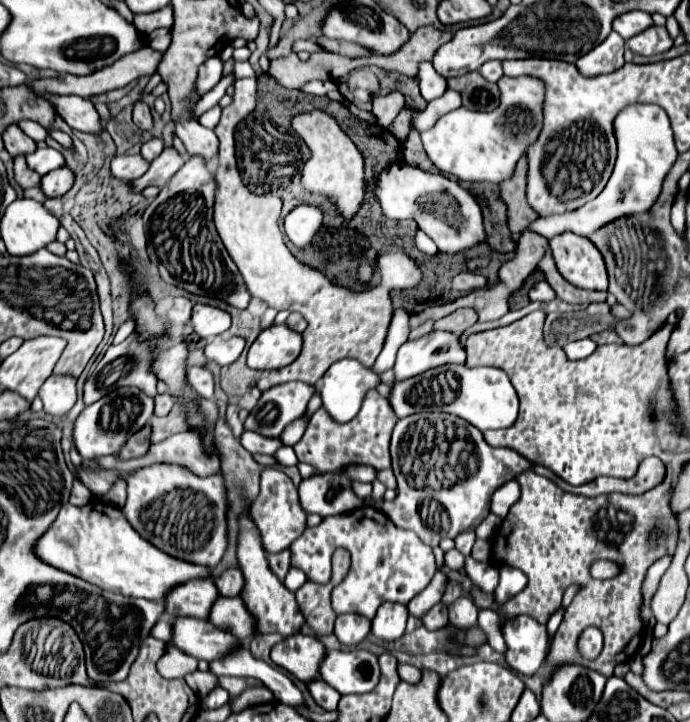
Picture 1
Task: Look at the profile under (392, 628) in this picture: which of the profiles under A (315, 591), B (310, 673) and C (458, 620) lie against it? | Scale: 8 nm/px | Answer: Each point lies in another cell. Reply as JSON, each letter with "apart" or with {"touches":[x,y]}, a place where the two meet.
{"A":"apart","B":"apart","C":"apart"}

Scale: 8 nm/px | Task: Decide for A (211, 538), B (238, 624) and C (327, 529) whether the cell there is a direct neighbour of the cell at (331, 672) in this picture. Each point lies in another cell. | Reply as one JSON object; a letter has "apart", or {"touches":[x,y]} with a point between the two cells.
{"A":"apart","B":"apart","C":"apart"}

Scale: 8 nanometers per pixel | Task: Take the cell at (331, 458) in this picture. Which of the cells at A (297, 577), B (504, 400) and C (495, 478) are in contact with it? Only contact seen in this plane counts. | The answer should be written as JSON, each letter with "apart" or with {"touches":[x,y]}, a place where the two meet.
{"A":"apart","B":{"touches":[392,408]},"C":{"touches":[389,443]}}

